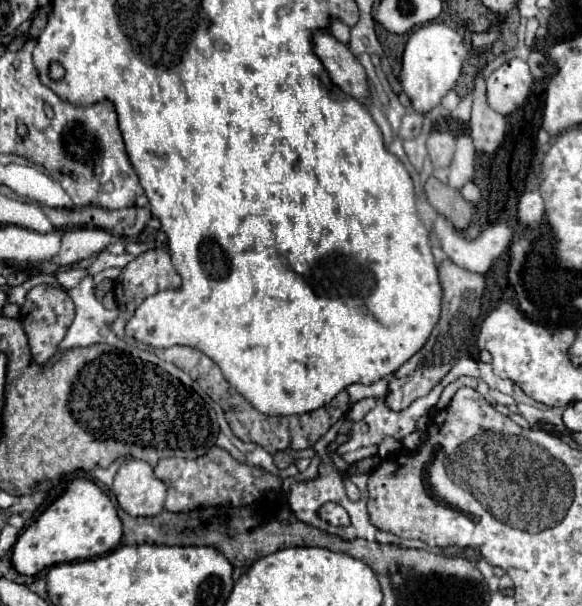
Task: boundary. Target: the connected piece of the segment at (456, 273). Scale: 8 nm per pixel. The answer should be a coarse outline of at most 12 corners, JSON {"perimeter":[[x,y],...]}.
{"perimeter":[[439,266],[441,320],[391,378],[387,404],[407,408],[459,360],[485,278]]}

